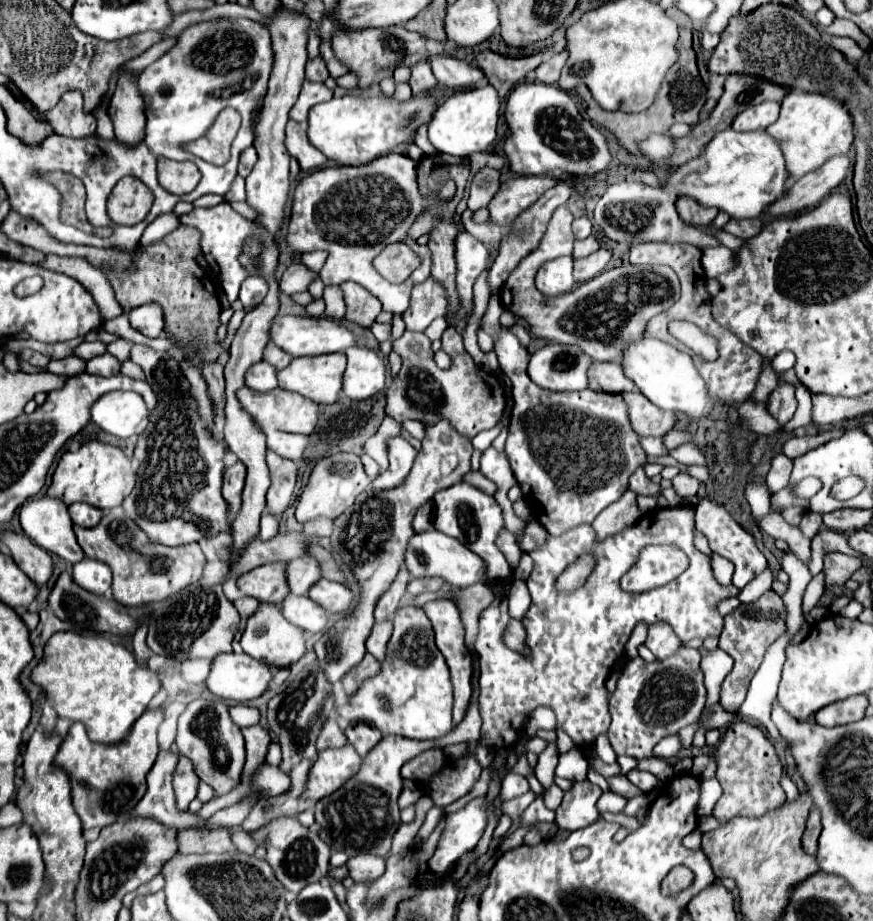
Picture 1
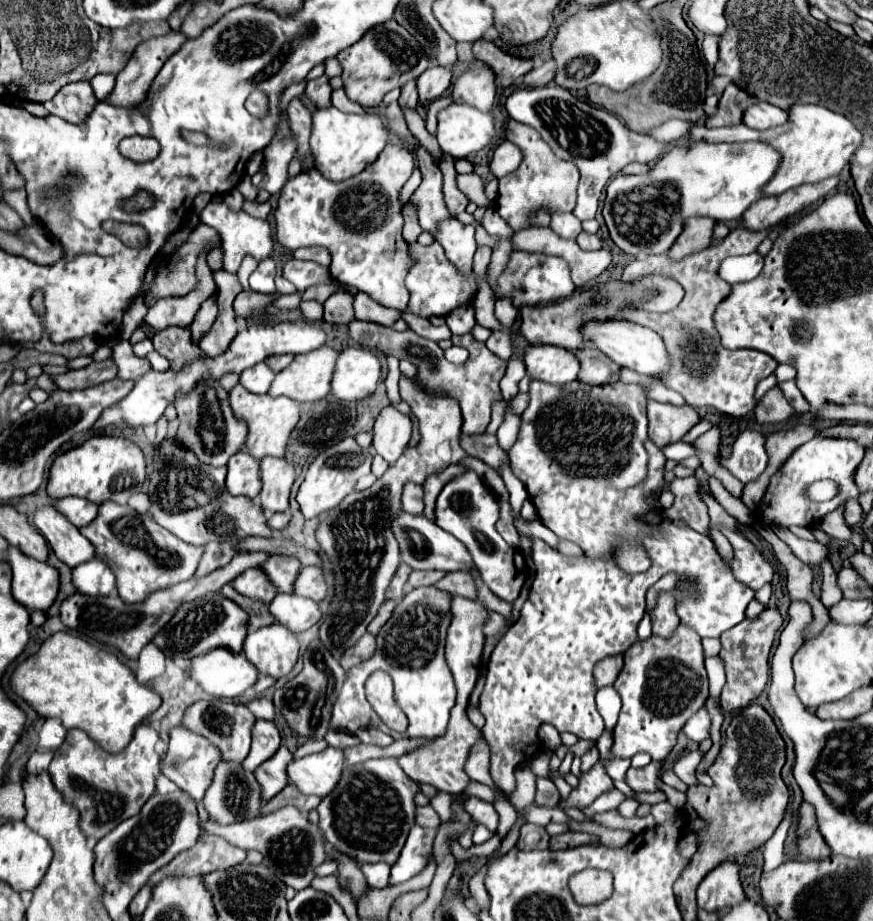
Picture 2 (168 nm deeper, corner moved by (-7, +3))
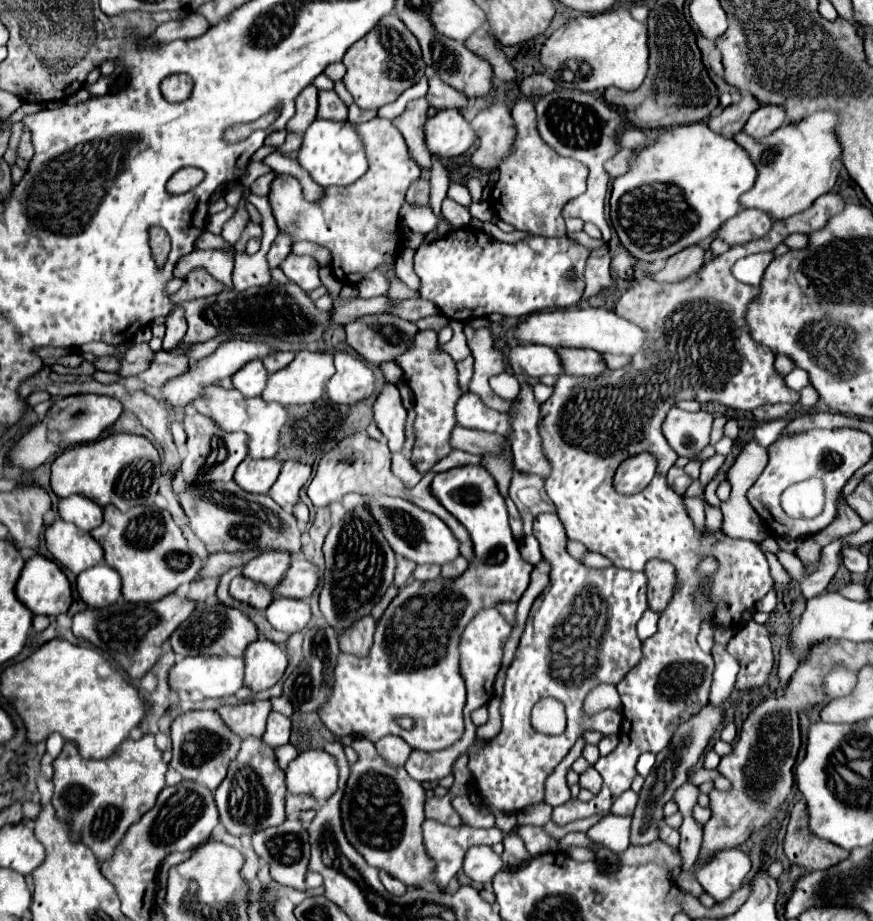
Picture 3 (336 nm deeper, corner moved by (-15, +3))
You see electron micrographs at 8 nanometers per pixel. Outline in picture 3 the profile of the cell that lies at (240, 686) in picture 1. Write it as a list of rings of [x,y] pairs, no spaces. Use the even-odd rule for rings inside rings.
[[[198,655],[184,657],[180,663],[174,663],[168,675],[170,689],[174,691],[200,691],[204,697],[230,697],[244,685],[244,661],[240,657],[218,657],[218,655]]]

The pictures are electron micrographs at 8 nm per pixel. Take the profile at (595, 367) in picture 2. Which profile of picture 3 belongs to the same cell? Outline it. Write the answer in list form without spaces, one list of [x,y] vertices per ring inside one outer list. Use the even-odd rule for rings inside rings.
[[[556,349],[556,353],[560,353],[560,361],[564,361],[564,373],[568,375],[596,377],[606,369],[602,355],[594,349]]]

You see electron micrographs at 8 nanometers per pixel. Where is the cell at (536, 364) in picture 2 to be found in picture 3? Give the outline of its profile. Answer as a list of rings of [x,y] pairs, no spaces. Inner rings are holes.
[[[516,345],[506,355],[508,367],[514,375],[522,373],[530,379],[540,379],[544,375],[562,373],[560,357],[552,347],[546,345]]]

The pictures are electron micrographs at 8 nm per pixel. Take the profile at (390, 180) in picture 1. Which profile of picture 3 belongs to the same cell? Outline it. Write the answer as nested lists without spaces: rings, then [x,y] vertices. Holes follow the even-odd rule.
[[[374,117],[360,123],[356,125],[356,133],[360,133],[368,153],[368,173],[360,181],[344,189],[328,187],[318,203],[308,203],[296,177],[276,175],[268,193],[278,227],[292,233],[296,241],[308,239],[330,249],[334,275],[348,285],[360,283],[380,263],[392,263],[404,247],[398,239],[398,211],[408,185],[422,173],[406,149],[404,137],[400,137],[400,131],[388,119]]]

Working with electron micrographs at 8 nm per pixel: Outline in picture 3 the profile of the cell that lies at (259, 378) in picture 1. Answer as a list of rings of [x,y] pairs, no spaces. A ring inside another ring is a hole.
[[[250,361],[244,365],[244,369],[240,369],[240,373],[234,373],[230,379],[234,389],[238,389],[244,397],[258,397],[266,385],[266,377],[268,373],[262,361]]]

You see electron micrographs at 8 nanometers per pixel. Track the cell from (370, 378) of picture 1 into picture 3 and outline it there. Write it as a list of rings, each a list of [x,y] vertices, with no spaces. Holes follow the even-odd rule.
[[[350,353],[334,355],[336,373],[326,381],[326,395],[332,403],[354,405],[374,391],[374,373],[364,361]]]

